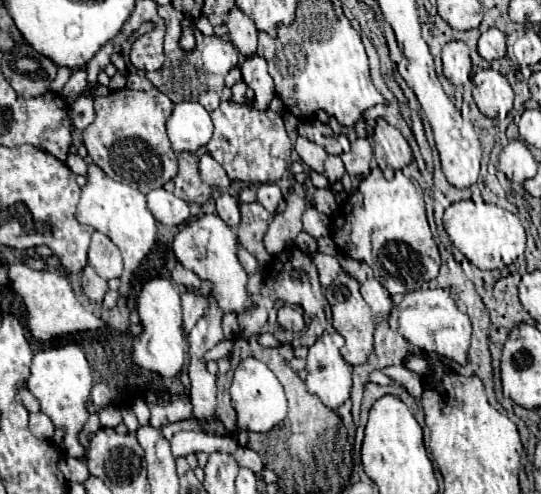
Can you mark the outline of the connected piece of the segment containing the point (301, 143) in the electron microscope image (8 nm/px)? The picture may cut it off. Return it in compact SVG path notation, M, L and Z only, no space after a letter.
M298 136L294 148L296 148L296 152L298 152L298 156L302 158L304 164L308 164L312 170L316 170L320 174L324 172L324 160L326 160L328 154L326 154L326 150L322 146L306 140L304 136Z

